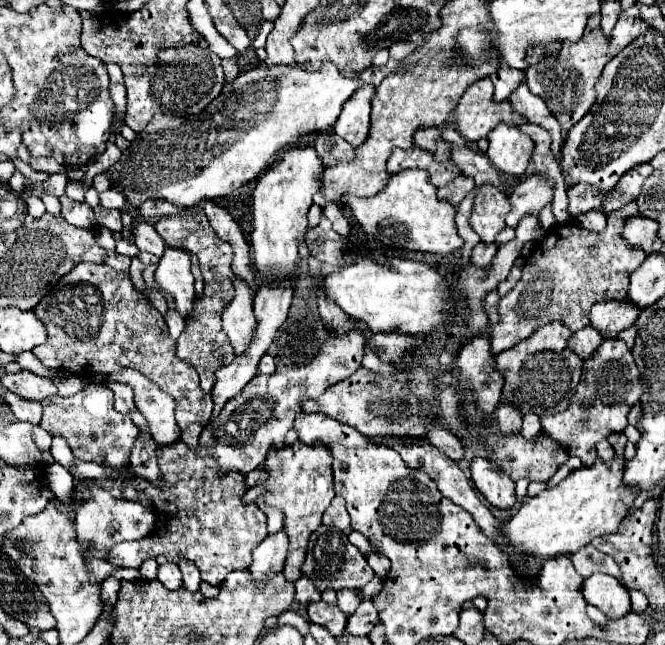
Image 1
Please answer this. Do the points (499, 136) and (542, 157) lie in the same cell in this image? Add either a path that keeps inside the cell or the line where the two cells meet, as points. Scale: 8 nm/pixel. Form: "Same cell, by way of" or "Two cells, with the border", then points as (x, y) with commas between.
Two cells, with the border (519, 126), (534, 142), (534, 150), (532, 151), (525, 176)

